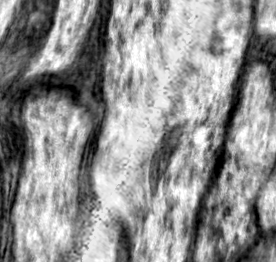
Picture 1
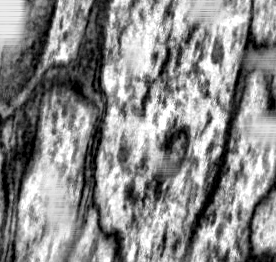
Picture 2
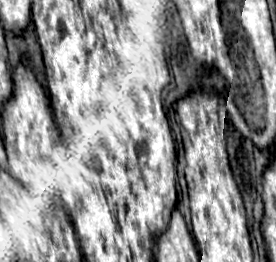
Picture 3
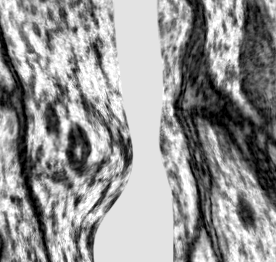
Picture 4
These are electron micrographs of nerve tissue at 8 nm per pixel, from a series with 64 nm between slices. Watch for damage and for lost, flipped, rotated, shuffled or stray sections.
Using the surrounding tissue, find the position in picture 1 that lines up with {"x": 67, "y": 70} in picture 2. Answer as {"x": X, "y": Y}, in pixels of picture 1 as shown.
{"x": 61, "y": 80}

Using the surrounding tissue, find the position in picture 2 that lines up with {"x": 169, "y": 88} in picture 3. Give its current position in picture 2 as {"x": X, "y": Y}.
{"x": 101, "y": 92}

